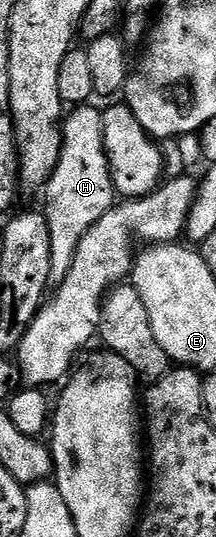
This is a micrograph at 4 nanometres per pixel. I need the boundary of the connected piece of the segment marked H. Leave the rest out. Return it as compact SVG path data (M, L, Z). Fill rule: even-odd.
M82 104L74 107L62 121L60 158L57 161L55 172L43 187L43 195L45 194L43 213L47 220L47 228L51 228L51 276L49 281L53 284L62 282L67 276L67 272L71 268L71 260L75 260L79 240L83 240L83 236L87 236L91 224L98 222L115 205L111 168L107 164L103 148L101 110L92 106L91 104Z

